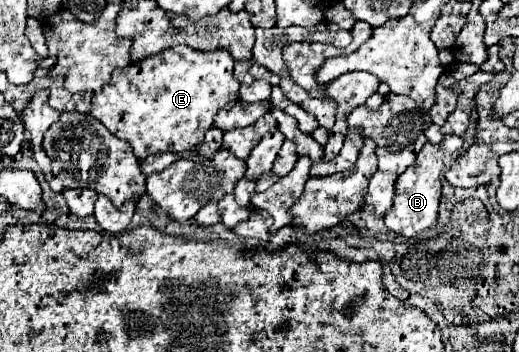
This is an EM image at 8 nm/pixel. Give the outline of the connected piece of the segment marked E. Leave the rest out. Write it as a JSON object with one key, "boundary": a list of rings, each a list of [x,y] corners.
{"boundary":[[[176,45],[172,49],[150,55],[138,63],[132,63],[122,69],[114,69],[112,79],[92,97],[92,115],[102,121],[112,135],[124,139],[132,145],[132,151],[138,159],[144,159],[152,153],[166,151],[186,151],[204,141],[204,133],[214,125],[214,115],[218,109],[230,109],[238,101],[240,83],[232,77],[234,61],[230,53],[224,51],[196,51],[188,45]]]}

